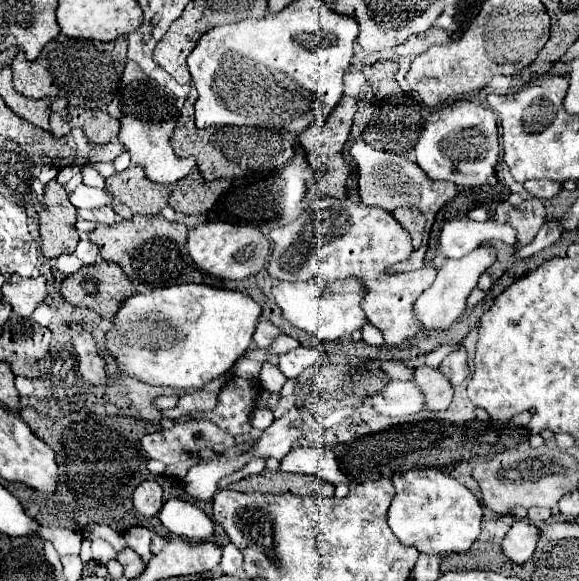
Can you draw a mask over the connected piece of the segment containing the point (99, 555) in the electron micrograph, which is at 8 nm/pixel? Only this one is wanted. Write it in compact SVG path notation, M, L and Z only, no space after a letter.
M92 541L92 549L94 549L94 561L106 565L110 559L116 557L116 551L112 549L110 543L106 541Z

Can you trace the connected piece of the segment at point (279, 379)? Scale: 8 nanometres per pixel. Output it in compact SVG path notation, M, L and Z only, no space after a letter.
M266 363L262 367L262 373L260 373L260 381L262 381L262 387L272 391L272 393L278 393L282 389L282 385L286 383L286 377L282 375L282 371L278 367L274 367L272 363Z

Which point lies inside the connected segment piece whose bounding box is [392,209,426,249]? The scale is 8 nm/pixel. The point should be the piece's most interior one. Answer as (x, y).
(413, 223)

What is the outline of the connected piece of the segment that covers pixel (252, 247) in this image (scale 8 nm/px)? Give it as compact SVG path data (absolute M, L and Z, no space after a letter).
M214 221L198 225L190 231L188 249L198 269L208 271L220 279L246 279L264 269L270 243L256 225Z

